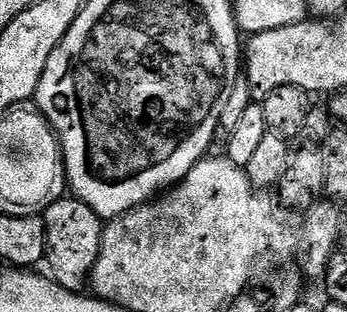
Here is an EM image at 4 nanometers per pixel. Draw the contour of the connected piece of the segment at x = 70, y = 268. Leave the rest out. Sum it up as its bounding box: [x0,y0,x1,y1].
[44,197,104,292]

